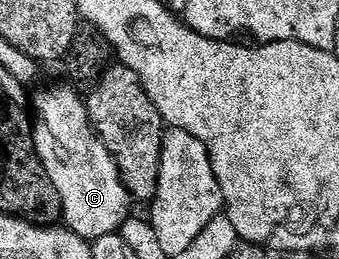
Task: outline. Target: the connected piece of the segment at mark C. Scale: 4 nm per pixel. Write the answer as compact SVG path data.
M53 88L34 98L37 120L35 116L32 121L33 145L57 191L64 227L92 242L122 231L129 216L131 197L121 181L115 158L89 125L86 101L69 88Z

